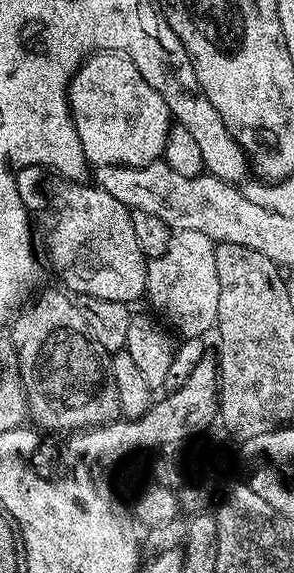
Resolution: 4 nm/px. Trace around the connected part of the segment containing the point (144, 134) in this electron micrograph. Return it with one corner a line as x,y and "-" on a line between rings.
125,52
89,55
70,79
68,97
87,163
95,167
146,166
163,157
172,127
170,109

